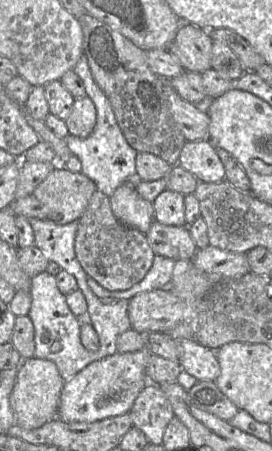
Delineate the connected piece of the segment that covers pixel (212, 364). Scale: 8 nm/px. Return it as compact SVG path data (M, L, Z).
M189 339L180 340L179 344L182 348L181 368L198 381L215 382L220 375L215 351Z

